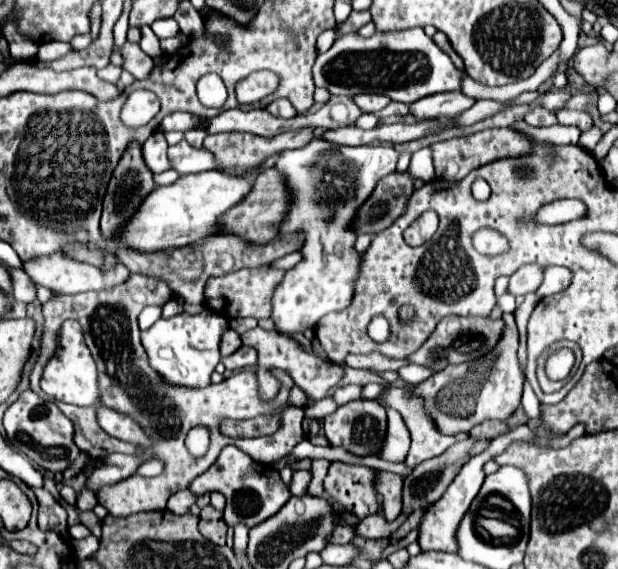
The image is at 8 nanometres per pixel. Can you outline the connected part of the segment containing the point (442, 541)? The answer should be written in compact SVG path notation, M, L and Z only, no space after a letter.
M519 425L519 427L515 427L515 429L507 432L507 434L497 436L483 453L475 455L475 457L461 469L461 473L459 473L459 475L455 477L455 481L449 485L449 489L445 491L445 495L443 495L439 501L435 501L433 505L429 505L429 507L425 509L425 513L423 513L423 517L421 517L421 523L419 523L419 539L417 539L421 551L449 551L449 553L457 551L455 531L457 531L457 527L459 527L459 521L461 521L463 515L467 513L471 501L475 499L475 495L477 495L479 489L481 489L481 483L483 483L483 479L485 479L483 465L485 465L487 461L491 461L495 455L499 455L510 443L517 440L529 441L532 437L533 433L531 433L531 429L529 429L527 425Z

